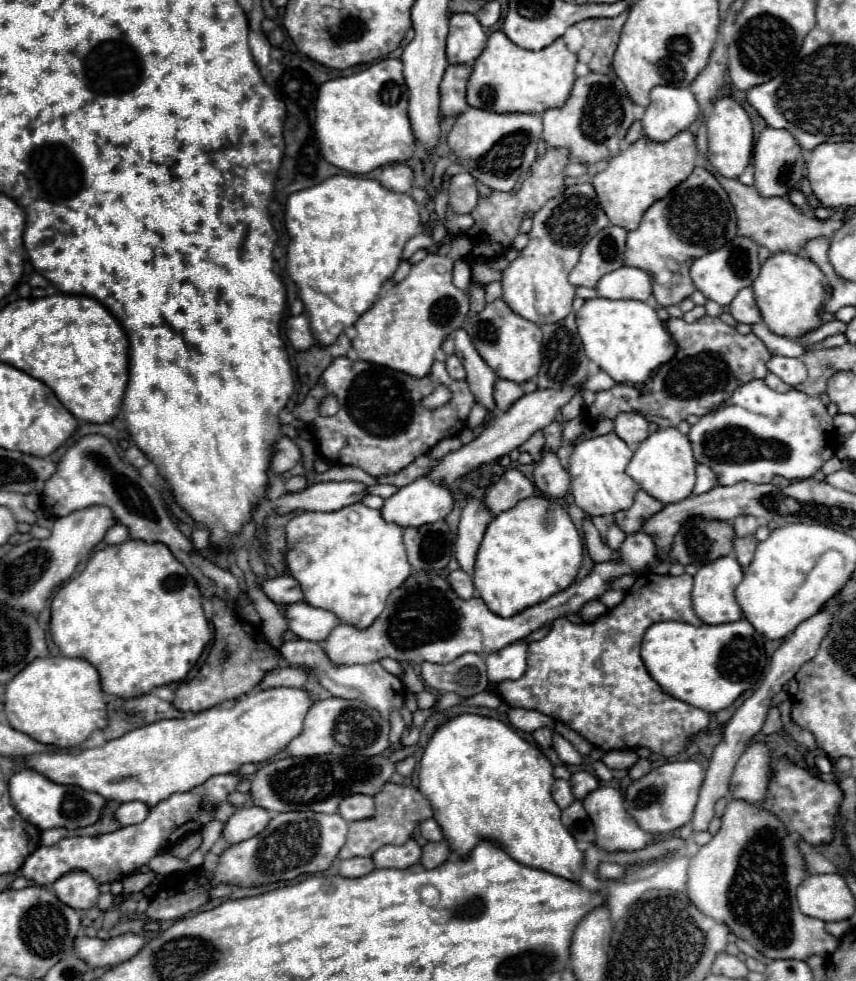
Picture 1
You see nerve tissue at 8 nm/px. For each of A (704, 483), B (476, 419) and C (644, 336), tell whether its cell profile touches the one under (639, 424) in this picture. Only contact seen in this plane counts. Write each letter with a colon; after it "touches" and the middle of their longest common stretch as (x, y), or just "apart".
A: apart
B: apart
C: apart

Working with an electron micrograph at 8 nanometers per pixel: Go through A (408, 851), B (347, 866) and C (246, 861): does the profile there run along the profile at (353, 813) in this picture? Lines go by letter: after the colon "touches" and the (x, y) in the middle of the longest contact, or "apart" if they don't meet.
A: apart
B: apart
C: touches (342, 817)

